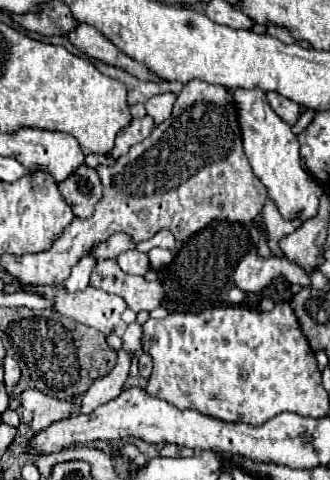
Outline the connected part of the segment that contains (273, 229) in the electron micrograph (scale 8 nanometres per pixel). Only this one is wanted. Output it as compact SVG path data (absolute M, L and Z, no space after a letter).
M266 201L260 217L264 223L266 223L266 229L268 229L268 235L270 235L270 249L272 249L272 255L278 255L282 257L280 249L278 249L278 239L292 233L294 229L298 229L302 223L300 221L284 221L282 215L276 211L276 205L272 201Z

